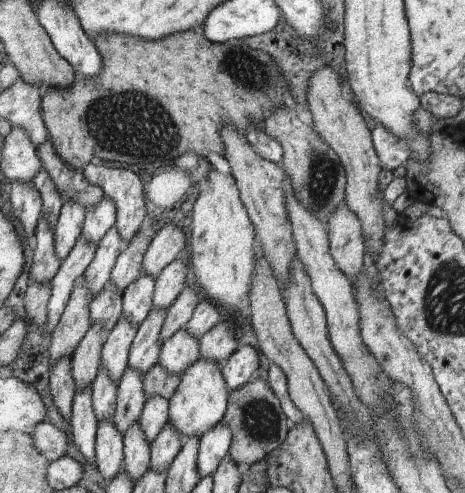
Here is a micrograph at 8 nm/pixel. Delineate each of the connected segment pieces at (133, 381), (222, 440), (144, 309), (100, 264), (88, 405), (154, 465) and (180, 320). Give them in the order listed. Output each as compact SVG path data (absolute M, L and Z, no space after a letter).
M126 368L117 383L117 403L112 420L120 434L124 435L134 422L139 422L146 400L143 386L144 375L134 368Z
M222 422L216 424L211 431L204 432L200 437L200 448L198 451L198 472L200 477L211 476L222 458L229 452L232 442L232 432Z
M141 274L123 290L123 309L121 316L140 326L152 310L152 296L156 290L156 276Z
M114 224L114 226L102 236L102 240L100 240L97 245L92 262L90 262L88 268L83 272L86 288L90 290L90 294L92 294L94 298L96 298L96 296L100 294L100 290L105 288L109 283L110 274L112 274L112 269L123 247L122 242L116 224Z
M84 388L75 392L72 404L70 424L72 426L72 440L87 463L96 461L95 442L97 434L96 412L92 406L92 388Z
M166 422L156 440L151 444L150 470L154 472L164 472L168 470L176 454L180 452L183 445L184 436L170 424Z
M189 286L178 295L178 298L168 309L168 316L164 320L162 332L160 332L160 342L165 343L168 338L174 336L178 330L182 330L196 310L196 306L202 300L202 294Z

